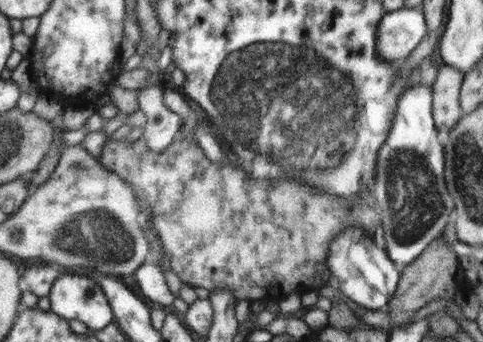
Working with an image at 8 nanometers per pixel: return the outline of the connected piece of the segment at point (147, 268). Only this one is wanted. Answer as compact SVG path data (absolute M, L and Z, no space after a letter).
M150 257L137 269L135 281L138 284L138 290L156 304L170 305L174 300L163 273L155 260Z

